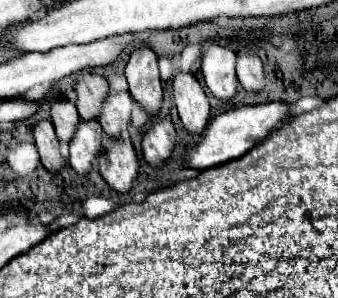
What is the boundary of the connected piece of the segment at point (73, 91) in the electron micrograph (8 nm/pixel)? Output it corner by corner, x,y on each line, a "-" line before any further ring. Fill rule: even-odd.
79,71
57,81
57,93
65,95
77,105
83,121
91,121
99,117
101,103
109,93
109,85
101,75

